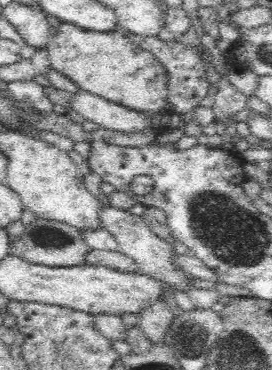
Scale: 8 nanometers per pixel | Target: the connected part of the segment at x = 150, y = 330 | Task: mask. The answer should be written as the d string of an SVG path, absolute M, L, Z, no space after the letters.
M158 298L140 310L139 327L152 342L160 343L164 334L168 332L173 318L172 307L164 299Z

